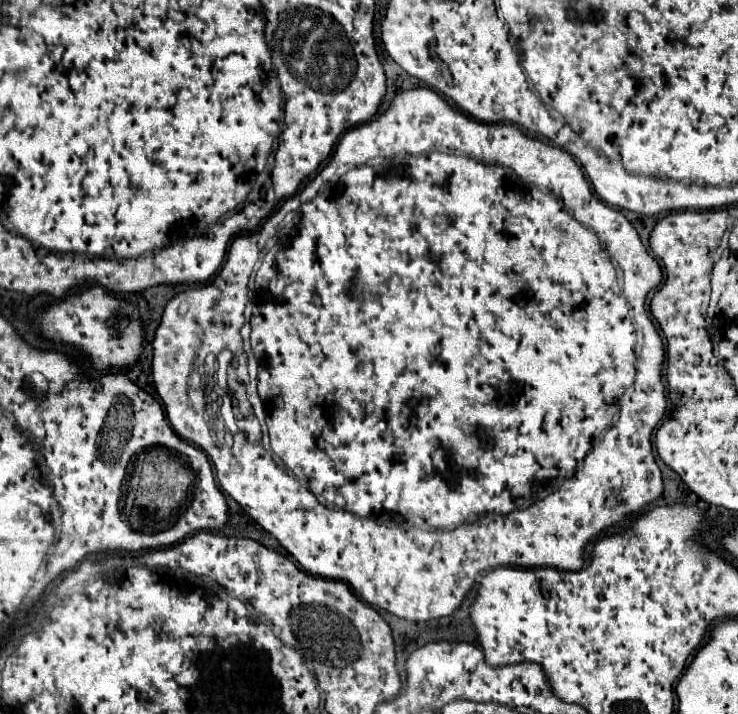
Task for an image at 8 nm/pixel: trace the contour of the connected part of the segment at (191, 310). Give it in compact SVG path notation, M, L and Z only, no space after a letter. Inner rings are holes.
M414 88L396 94L390 108L382 116L350 128L338 142L336 152L324 170L310 180L302 192L284 200L284 204L272 216L260 226L260 230L244 234L232 242L226 264L214 276L214 282L192 286L176 294L166 304L162 322L156 328L152 342L152 376L154 388L164 400L166 416L174 432L184 440L198 444L198 448L210 456L220 488L230 494L260 526L274 534L274 538L304 566L306 572L322 578L342 580L358 596L362 596L364 602L394 616L414 622L434 620L450 616L462 604L476 576L486 568L508 564L522 568L550 566L556 570L580 570L584 564L582 552L590 538L598 538L608 528L620 524L628 514L640 512L646 504L662 496L662 478L652 456L651 438L652 430L658 426L667 408L668 395L662 378L665 351L660 334L646 310L648 292L660 286L662 270L658 262L652 260L640 242L636 228L624 218L624 214L600 200L594 202L590 186L570 154L556 146L544 144L542 140L528 138L512 124L478 122L454 108L432 88ZM376 156L388 160L380 160L378 168L366 166L366 162ZM352 168L360 168L364 176L356 176L356 188L348 188L348 184L340 188L340 176L348 176ZM588 228L598 236L592 236ZM268 238L272 238L272 248L266 250L262 266L256 272L256 286L252 290L254 314L250 320L250 340L260 362L258 394L262 404L268 408L266 424L268 432L272 434L272 450L282 458L286 468L278 468L270 454L262 448L262 430L258 424L244 428L244 434L234 436L232 448L226 444L220 446L204 418L204 386L190 386L190 378L198 378L194 364L202 344L210 350L228 348L236 356L244 356L240 330L246 322L244 308L248 304L248 282ZM596 360L600 360L604 368L600 368ZM274 518L278 524L272 528Z

